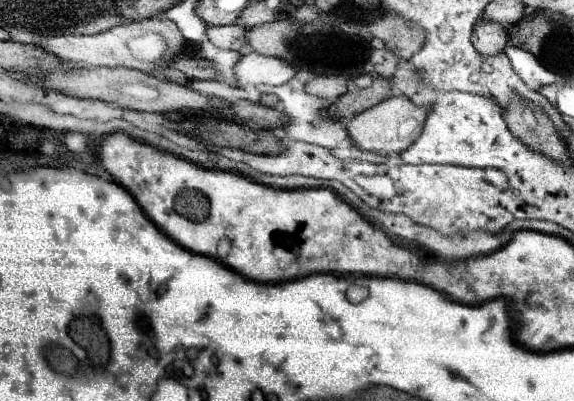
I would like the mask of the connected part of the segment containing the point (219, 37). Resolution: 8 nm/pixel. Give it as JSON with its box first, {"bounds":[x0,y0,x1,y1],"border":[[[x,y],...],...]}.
{"bounds":[207,25,247,51],"border":[[[225,25],[225,27],[207,29],[207,37],[213,45],[217,45],[221,49],[233,49],[233,51],[247,49],[245,35],[247,35],[247,29],[241,25]]]}

